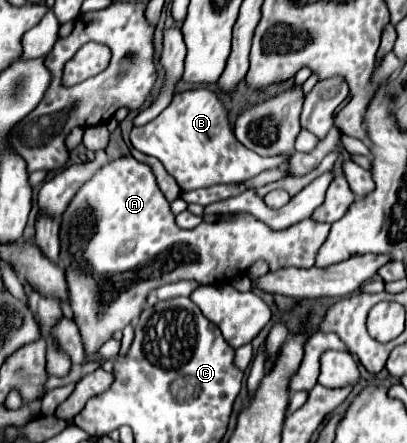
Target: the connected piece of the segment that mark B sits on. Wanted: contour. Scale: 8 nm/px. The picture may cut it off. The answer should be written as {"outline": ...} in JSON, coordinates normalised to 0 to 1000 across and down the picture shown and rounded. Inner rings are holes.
{"outline":[[[472,199],[428,212],[418,239],[359,284],[334,284],[319,302],[334,339],[388,357],[437,420],[457,429],[511,424],[526,415],[590,415],[649,384],[673,384],[713,361],[703,352],[634,352],[575,307],[565,253],[521,199]]]}

